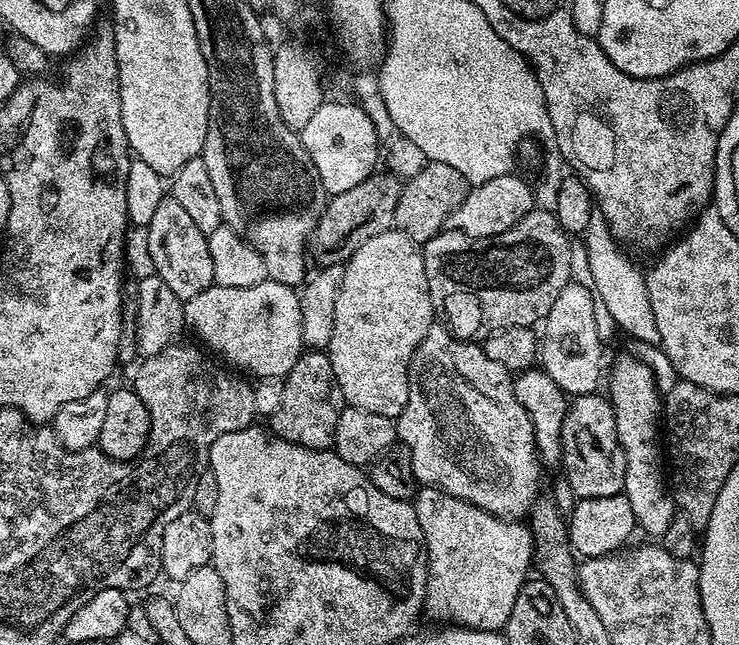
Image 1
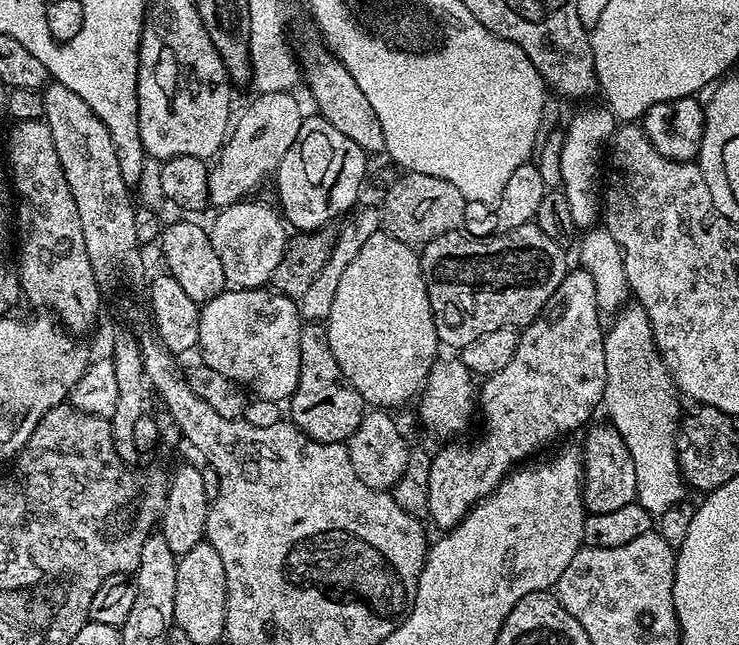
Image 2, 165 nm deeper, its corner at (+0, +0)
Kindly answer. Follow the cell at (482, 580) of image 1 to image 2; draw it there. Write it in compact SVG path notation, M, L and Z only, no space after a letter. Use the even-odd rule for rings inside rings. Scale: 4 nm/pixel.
M573 267L560 283L558 296L561 300L557 308L549 307L520 332L518 350L514 350L514 358L510 358L509 364L502 366L502 370L487 377L479 385L478 412L484 415L484 428L488 432L482 433L480 440L473 444L444 442L434 452L430 466L430 506L427 519L433 520L440 530L454 527L473 506L498 487L513 466L535 457L532 455L543 444L575 428L583 429L593 419L592 411L601 407L606 390L606 328L600 325L602 311L595 294L594 278L586 268Z

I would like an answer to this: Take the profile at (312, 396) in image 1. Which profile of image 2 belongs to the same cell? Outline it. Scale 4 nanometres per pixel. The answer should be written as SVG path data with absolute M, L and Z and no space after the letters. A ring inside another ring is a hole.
M308 322L301 327L298 350L300 373L298 386L290 398L291 423L323 444L344 444L358 428L358 422L362 422L366 415L364 399L342 374L338 361L334 358L334 350L330 350L328 330L323 323Z

